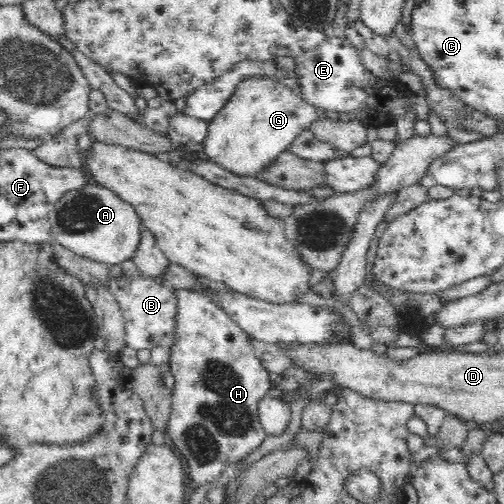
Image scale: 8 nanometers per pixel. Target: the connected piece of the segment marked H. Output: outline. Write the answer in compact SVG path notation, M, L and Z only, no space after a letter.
M178 287L173 289L173 293L176 297L176 314L173 316L174 338L168 346L170 356L167 366L174 376L174 386L170 391L171 413L165 436L174 455L186 464L185 474L192 482L202 486L215 481L226 466L246 459L252 450L264 442L267 434L259 422L258 408L275 384L268 379L269 371L254 354L240 325L228 316L222 306L214 302L214 298L188 287Z

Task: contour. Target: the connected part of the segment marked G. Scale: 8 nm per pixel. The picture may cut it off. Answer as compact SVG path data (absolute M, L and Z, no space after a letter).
M268 73L244 75L215 118L210 121L204 152L212 161L242 175L259 171L271 158L289 148L312 122L324 119L322 111L306 104L296 89Z

